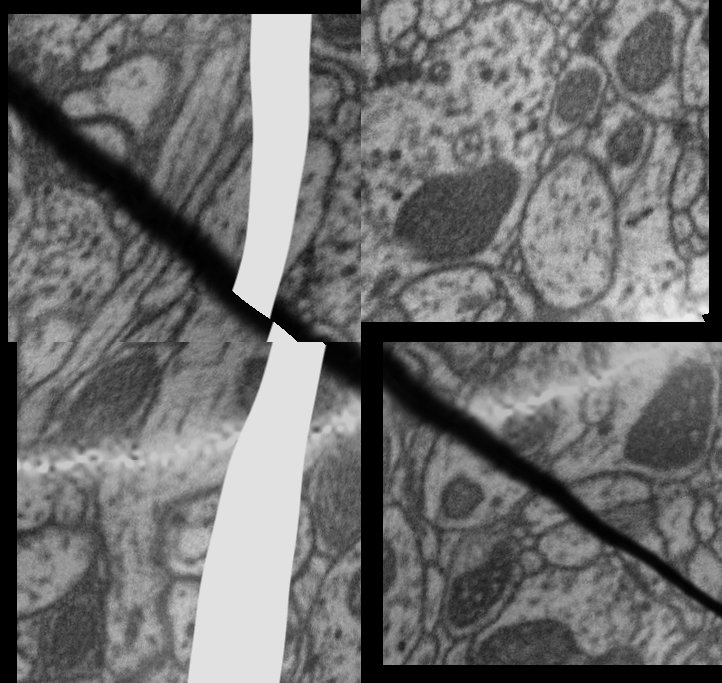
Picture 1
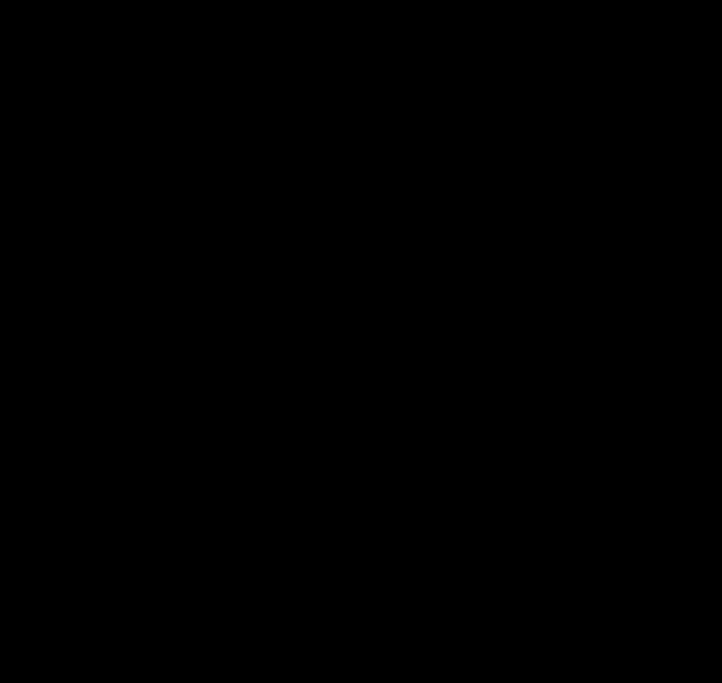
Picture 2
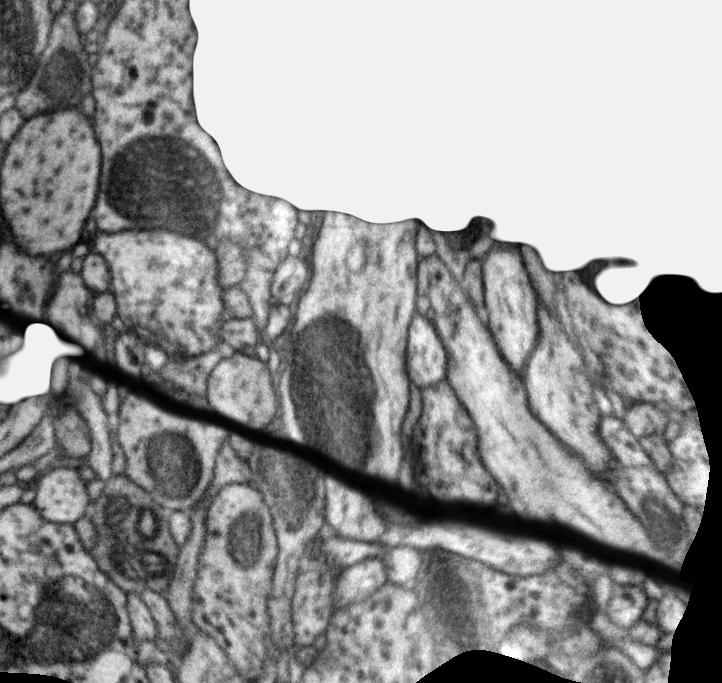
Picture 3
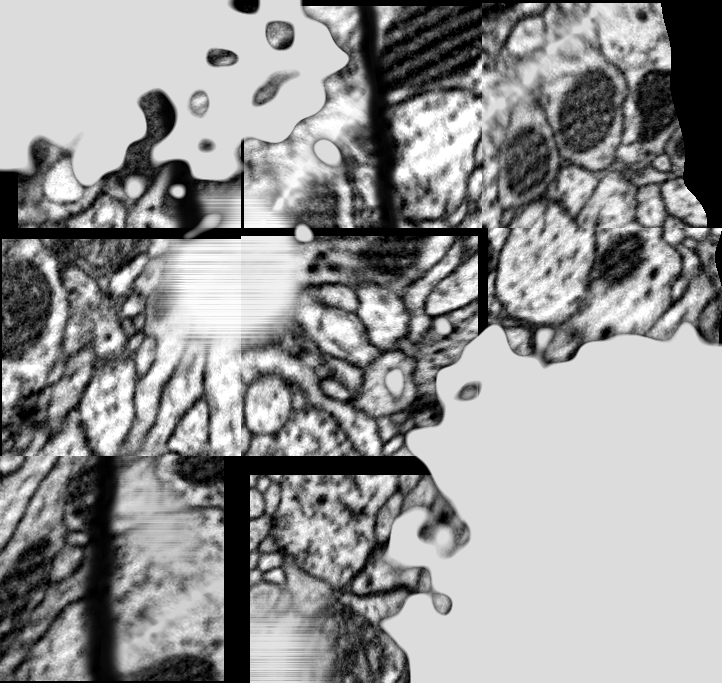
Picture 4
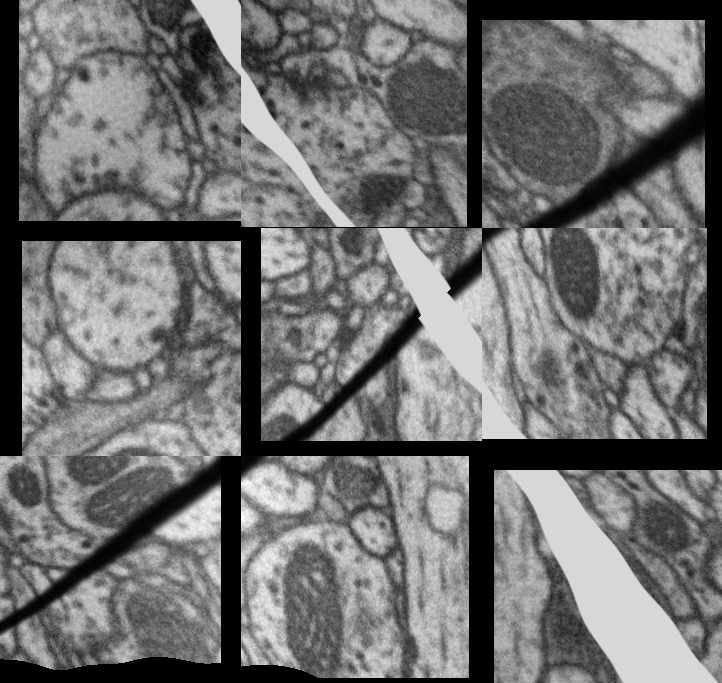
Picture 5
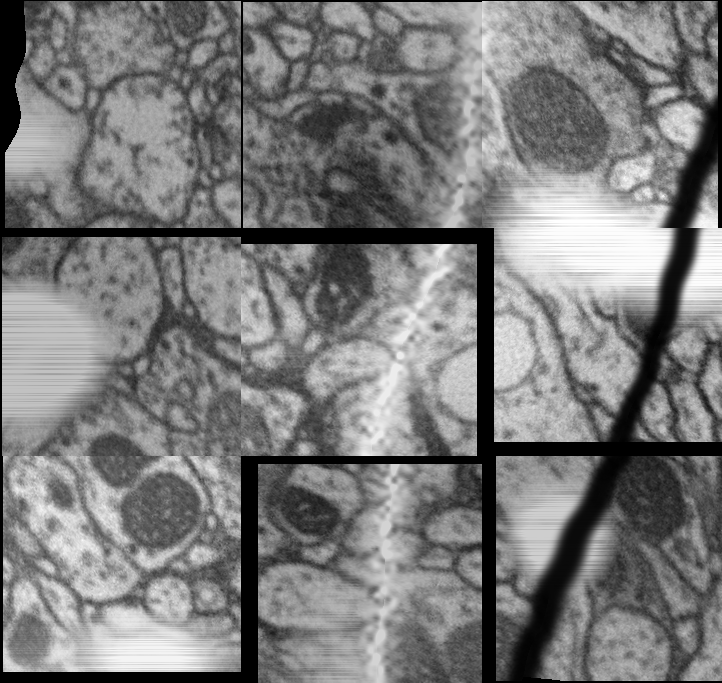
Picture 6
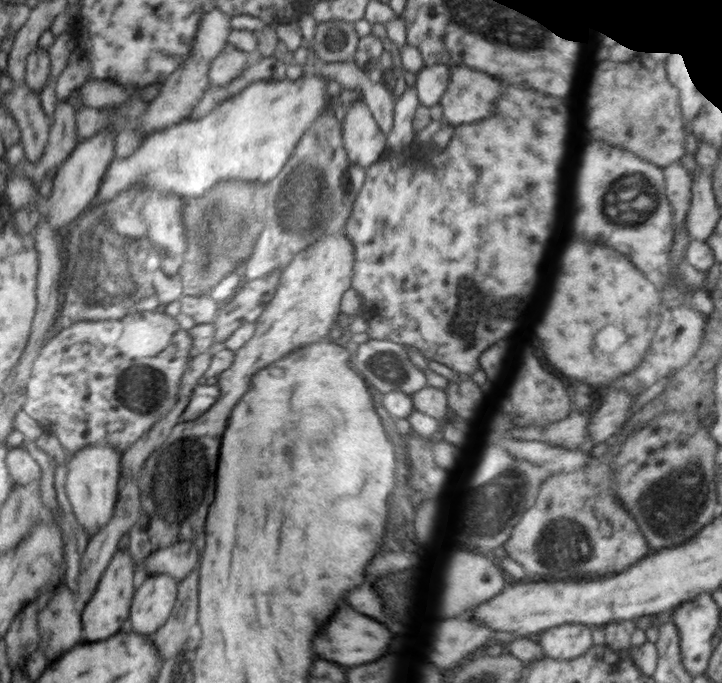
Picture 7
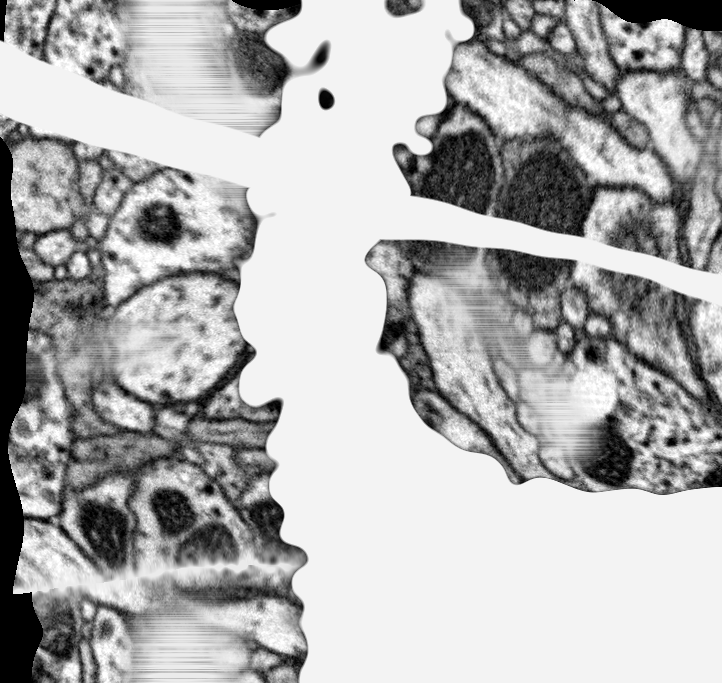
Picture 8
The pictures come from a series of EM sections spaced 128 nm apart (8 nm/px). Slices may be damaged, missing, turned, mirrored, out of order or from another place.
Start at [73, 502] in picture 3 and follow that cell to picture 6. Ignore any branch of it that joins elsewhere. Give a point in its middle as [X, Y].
[169, 598]

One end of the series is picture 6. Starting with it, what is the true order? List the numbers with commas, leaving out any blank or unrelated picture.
6, 5, 8, 7, 1, 4, 3

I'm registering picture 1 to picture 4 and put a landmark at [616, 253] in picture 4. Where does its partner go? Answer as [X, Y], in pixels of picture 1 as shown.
[626, 247]

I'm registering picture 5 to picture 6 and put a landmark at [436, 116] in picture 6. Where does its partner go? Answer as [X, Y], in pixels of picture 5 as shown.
[401, 99]

